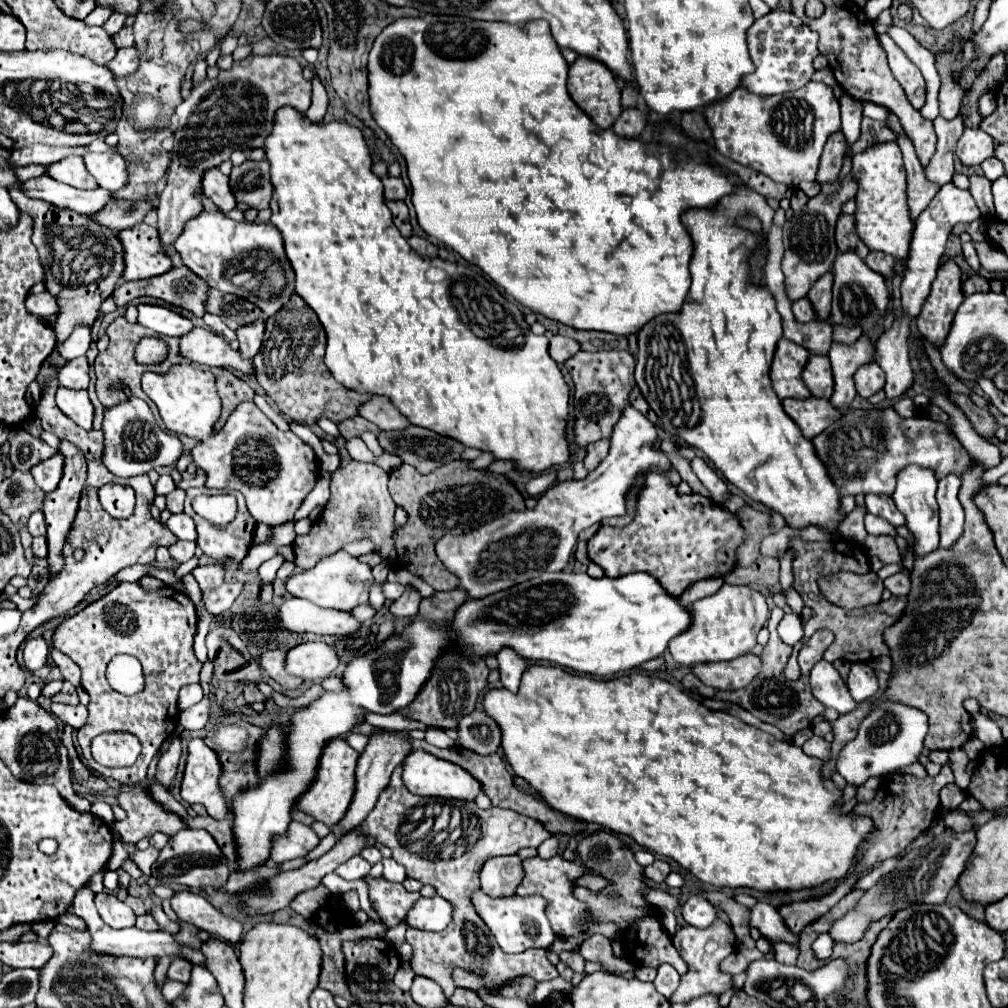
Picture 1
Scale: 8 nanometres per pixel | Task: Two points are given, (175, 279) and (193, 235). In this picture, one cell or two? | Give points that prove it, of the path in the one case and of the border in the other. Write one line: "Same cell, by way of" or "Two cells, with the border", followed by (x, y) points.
Two cells, with the border (183, 265), (189, 268), (189, 271), (194, 272), (196, 276), (205, 280), (209, 288)

